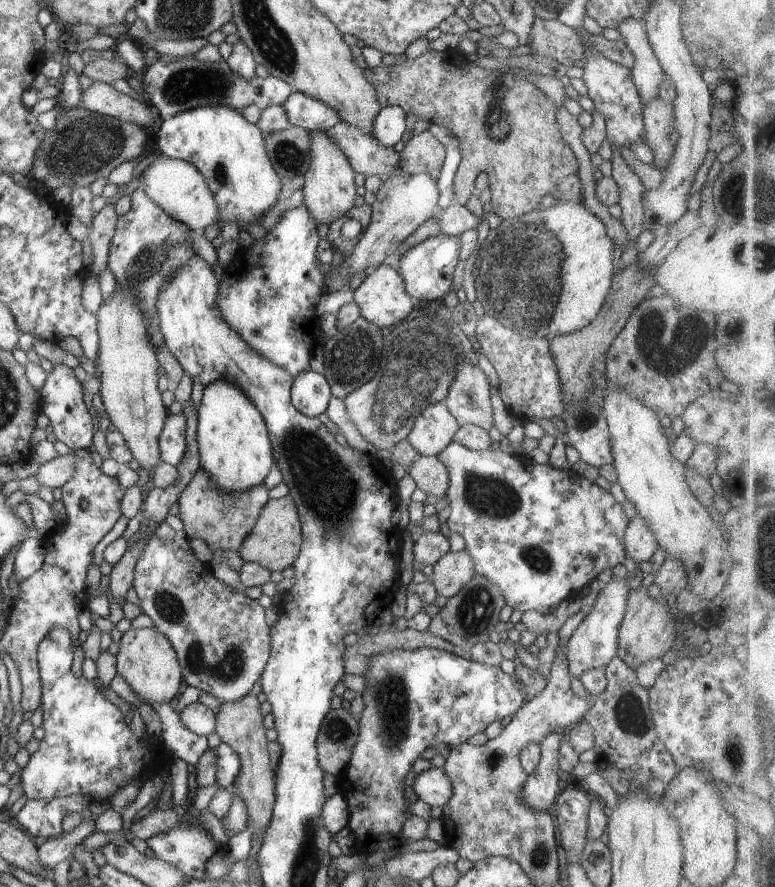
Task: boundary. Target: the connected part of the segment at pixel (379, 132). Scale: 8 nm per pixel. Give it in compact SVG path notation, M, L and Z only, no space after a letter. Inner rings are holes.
M382 106L374 119L372 135L385 147L394 147L406 132L406 111L399 106Z

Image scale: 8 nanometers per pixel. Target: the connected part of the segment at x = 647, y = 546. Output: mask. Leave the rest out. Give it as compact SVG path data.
M638 515L628 523L623 541L627 558L632 558L637 564L649 561L659 547L653 532Z

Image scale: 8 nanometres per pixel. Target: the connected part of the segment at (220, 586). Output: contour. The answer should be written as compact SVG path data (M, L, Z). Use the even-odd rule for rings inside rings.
M154 535L136 563L133 586L143 614L150 617L154 628L167 637L176 651L186 684L215 696L222 703L233 703L252 694L252 686L260 680L270 656L271 630L258 600L235 592L220 581L210 564L196 559L188 538L162 543Z

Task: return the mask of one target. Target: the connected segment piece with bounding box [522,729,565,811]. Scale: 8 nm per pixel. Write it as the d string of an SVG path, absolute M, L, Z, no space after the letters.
M556 729L540 742L541 757L537 767L523 784L523 801L539 811L553 808L563 785L560 783L559 748L565 730Z

